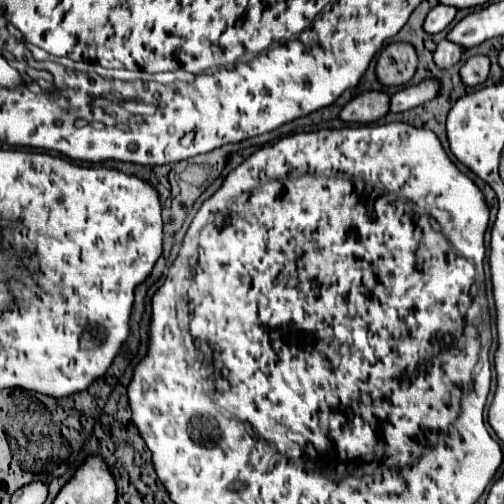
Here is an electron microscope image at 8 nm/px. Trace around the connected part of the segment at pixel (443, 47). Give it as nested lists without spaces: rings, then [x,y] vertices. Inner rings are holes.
[[[443,39],[443,41],[437,43],[437,49],[435,49],[435,53],[433,53],[433,61],[435,61],[435,65],[437,65],[439,69],[449,69],[449,67],[453,67],[455,63],[459,63],[461,53],[463,53],[463,49],[461,49],[459,45],[449,43],[449,41]]]

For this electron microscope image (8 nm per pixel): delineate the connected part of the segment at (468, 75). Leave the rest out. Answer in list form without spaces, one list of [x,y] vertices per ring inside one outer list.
[[[475,55],[471,57],[459,71],[461,81],[469,87],[477,87],[481,83],[485,83],[487,75],[489,75],[489,59],[485,55]]]

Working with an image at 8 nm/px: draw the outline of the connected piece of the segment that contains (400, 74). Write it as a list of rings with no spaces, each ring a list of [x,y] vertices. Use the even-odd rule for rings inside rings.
[[[391,43],[377,57],[377,81],[393,87],[407,83],[417,69],[417,53],[409,43]]]

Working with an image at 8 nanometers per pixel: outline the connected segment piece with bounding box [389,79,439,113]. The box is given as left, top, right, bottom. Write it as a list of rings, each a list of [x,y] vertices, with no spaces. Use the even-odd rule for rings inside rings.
[[[425,79],[419,85],[413,85],[413,87],[407,87],[403,91],[397,91],[389,101],[389,111],[391,113],[401,113],[401,111],[413,109],[417,105],[423,105],[423,103],[435,99],[437,93],[439,93],[439,81]]]

